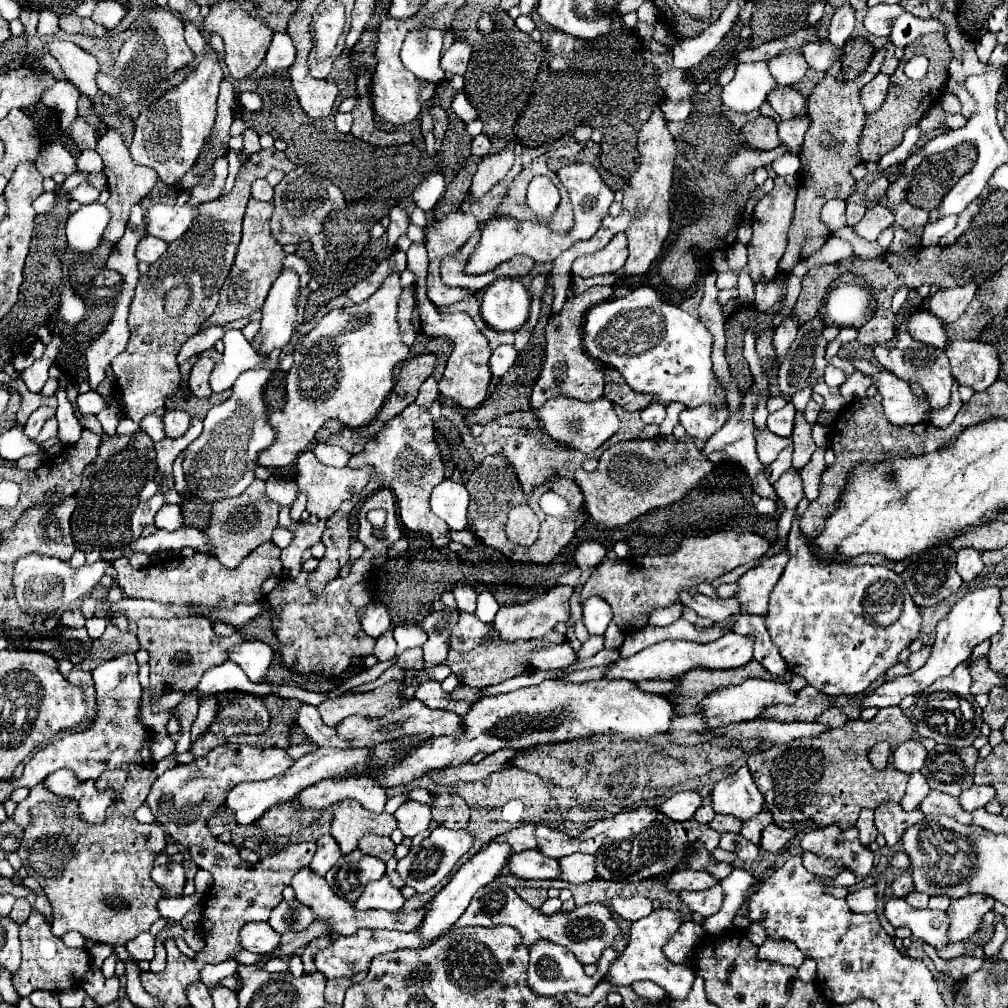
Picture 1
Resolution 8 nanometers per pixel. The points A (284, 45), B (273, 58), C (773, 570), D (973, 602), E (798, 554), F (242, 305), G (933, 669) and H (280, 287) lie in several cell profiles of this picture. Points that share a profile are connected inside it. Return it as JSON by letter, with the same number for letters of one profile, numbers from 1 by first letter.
{"A":1,"B":1,"C":2,"D":3,"E":4,"F":5,"G":3,"H":6}

